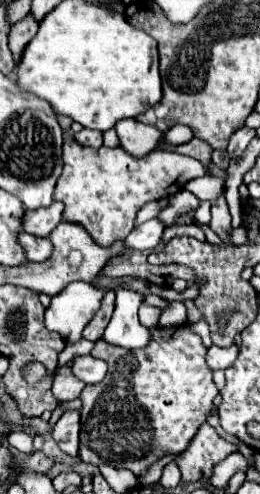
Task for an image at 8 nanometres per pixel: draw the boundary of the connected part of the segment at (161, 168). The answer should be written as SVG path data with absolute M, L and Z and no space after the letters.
M68 130L64 132L62 160L64 170L58 178L54 194L54 200L64 204L62 220L84 226L92 240L104 248L130 234L134 228L136 212L146 202L168 198L176 194L176 190L182 190L186 182L206 174L206 168L198 160L178 152L154 150L146 158L138 160L126 154L122 148L84 148Z

